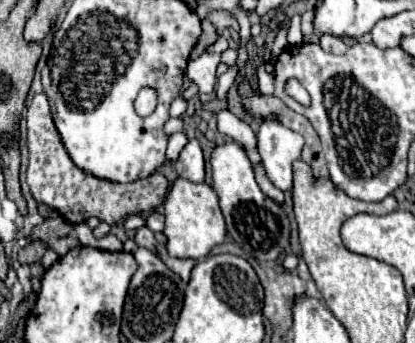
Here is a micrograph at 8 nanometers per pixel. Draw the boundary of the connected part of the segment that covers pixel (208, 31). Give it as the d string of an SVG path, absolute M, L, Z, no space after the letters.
M207 19L201 23L201 29L203 29L203 33L201 33L201 37L199 37L197 45L193 47L191 59L197 59L197 57L205 51L205 47L207 47L207 45L211 45L211 43L215 43L215 39L217 39L217 31L215 31L215 27L213 27Z

